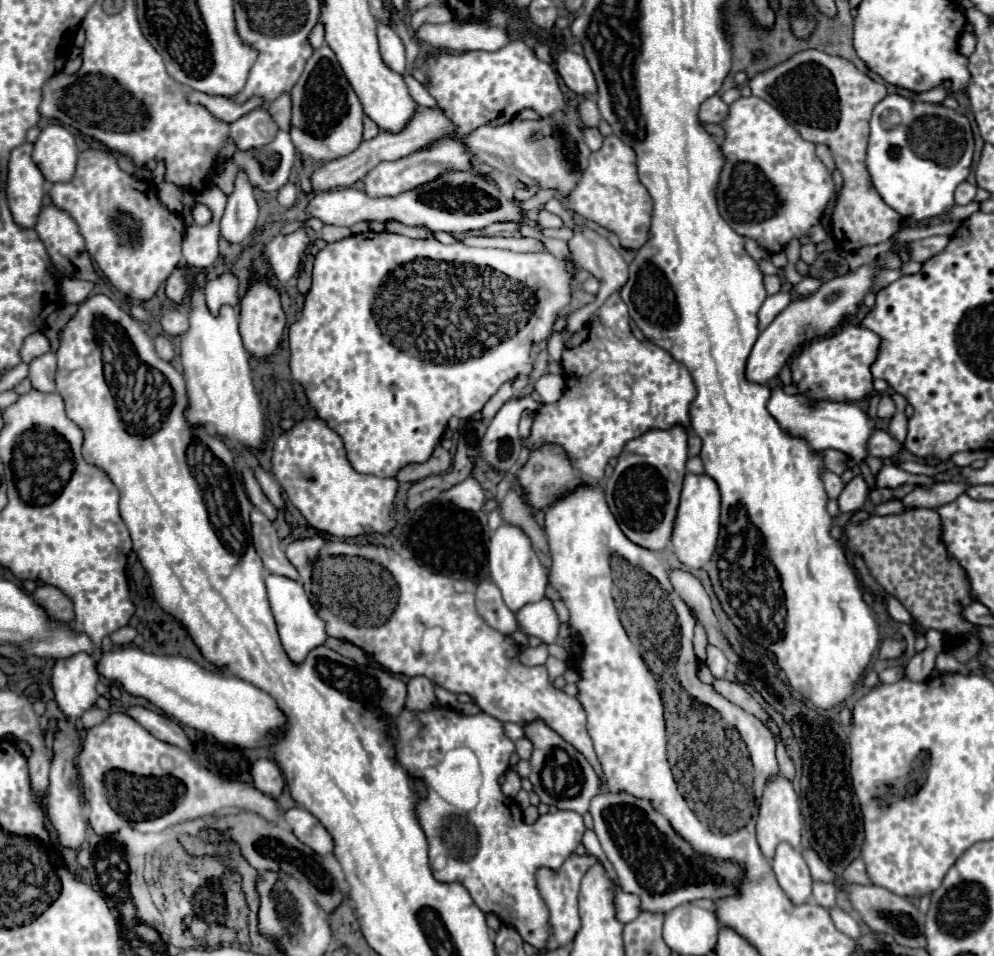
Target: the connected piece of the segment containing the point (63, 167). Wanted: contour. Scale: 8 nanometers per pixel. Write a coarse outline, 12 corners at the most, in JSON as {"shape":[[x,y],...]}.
{"shape":[[46,126],[32,158],[50,184],[72,180],[74,136]]}

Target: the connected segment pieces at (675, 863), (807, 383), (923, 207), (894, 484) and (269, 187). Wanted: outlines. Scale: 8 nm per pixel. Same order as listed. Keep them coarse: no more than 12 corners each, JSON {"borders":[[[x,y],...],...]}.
{"borders":[[[650,800],[590,814],[622,892],[666,916],[740,894],[744,866],[696,852]],[[846,324],[792,360],[814,400],[860,402],[872,392],[880,338]],[[890,94],[866,166],[902,218],[948,214],[972,168],[966,116]],[[882,466],[874,474],[874,488],[902,484],[934,484],[928,476],[914,476],[896,466]],[[288,132],[234,152],[254,186],[274,192],[288,182],[294,144]]]}

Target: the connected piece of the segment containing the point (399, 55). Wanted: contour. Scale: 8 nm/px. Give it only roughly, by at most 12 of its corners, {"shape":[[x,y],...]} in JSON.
{"shape":[[378,24],[380,54],[388,68],[406,72],[406,52],[390,24]]}

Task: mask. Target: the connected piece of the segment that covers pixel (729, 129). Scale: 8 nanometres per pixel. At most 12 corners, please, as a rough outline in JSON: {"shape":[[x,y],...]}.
{"shape":[[762,98],[730,104],[720,214],[772,254],[834,180]]}

